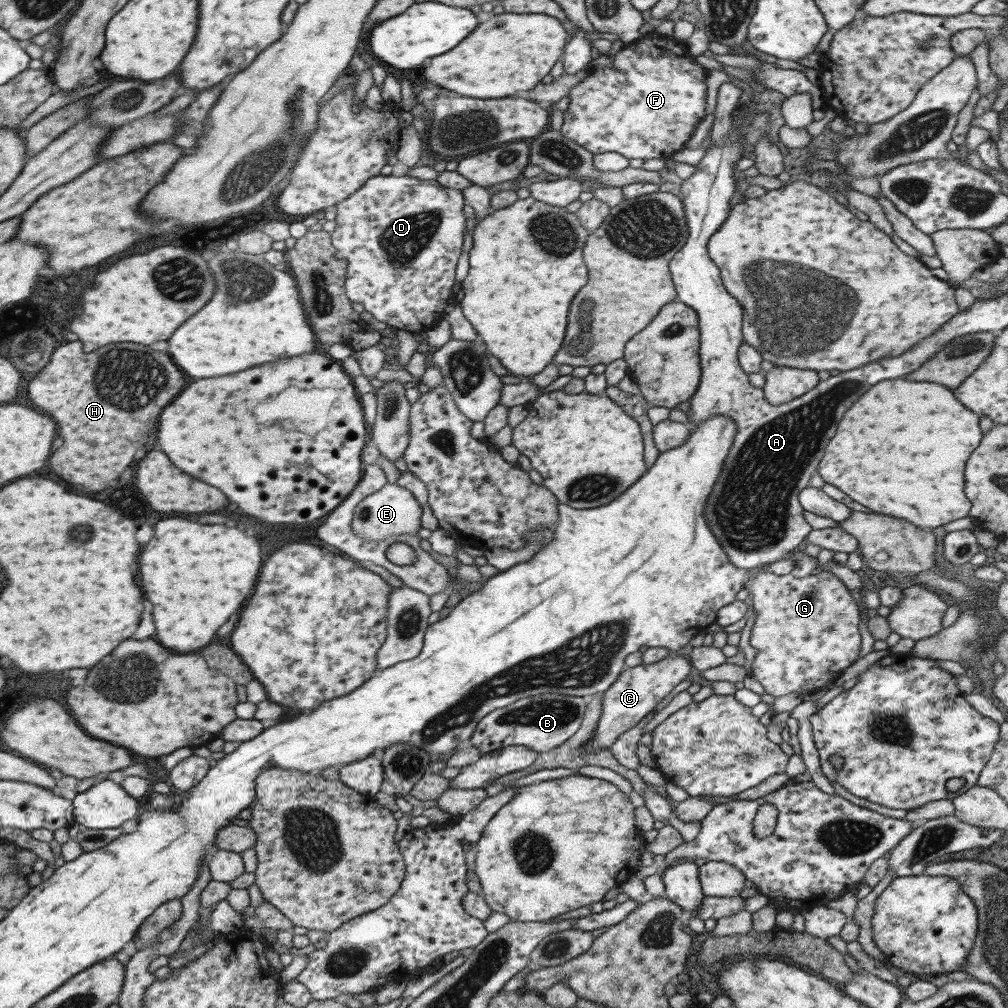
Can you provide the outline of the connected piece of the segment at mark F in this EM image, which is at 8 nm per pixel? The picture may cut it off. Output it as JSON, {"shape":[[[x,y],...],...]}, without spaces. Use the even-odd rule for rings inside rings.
{"shape":[[[653,32],[643,34],[635,42],[624,45],[608,66],[593,68],[569,92],[569,102],[562,112],[560,138],[572,140],[593,155],[602,152],[617,152],[624,158],[667,159],[681,150],[689,140],[699,121],[705,116],[705,76],[701,65],[697,65],[683,44],[672,38]]]}

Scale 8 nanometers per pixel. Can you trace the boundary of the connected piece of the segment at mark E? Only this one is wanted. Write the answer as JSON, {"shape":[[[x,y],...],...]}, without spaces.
{"shape":[[[387,483],[378,488],[373,494],[365,496],[352,511],[349,523],[350,529],[363,540],[384,540],[399,538],[403,534],[415,536],[424,534],[420,528],[422,508],[415,502],[408,490],[397,486],[396,483]]]}

